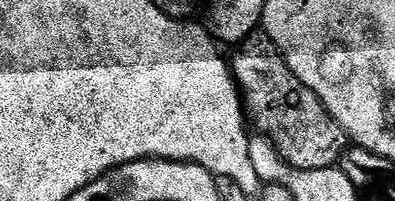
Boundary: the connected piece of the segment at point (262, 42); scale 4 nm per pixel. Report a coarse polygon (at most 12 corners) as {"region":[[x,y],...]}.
{"region":[[273,39],[229,68],[246,120],[302,173],[336,168],[345,131]]}

